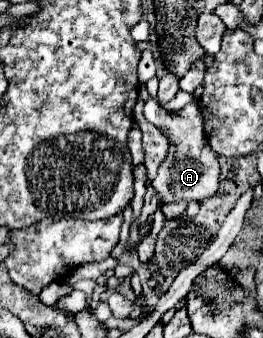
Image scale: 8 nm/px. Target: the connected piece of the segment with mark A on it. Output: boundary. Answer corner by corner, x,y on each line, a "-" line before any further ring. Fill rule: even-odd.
149,98
145,102
145,118
153,122
169,140
167,158
159,164
155,180
151,180
151,186
161,204
169,204
173,200
203,202
215,196
219,190
219,160
213,148
203,138
203,118
199,116
199,104
191,100
183,110
169,112
161,108
153,98

